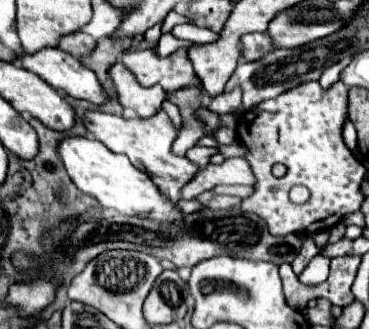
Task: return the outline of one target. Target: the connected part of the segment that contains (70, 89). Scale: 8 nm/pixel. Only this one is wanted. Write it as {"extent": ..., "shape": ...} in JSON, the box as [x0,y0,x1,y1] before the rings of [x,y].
{"extent":[17,48,105,106],"shape":[[[43,48],[35,54],[25,54],[21,50],[17,60],[25,70],[35,72],[47,84],[57,90],[65,90],[73,98],[83,98],[97,106],[105,102],[105,92],[97,82],[95,72],[85,68],[77,58],[61,48]]]}

